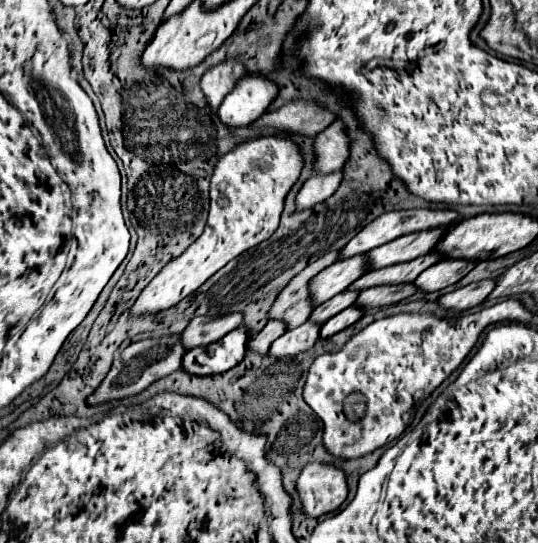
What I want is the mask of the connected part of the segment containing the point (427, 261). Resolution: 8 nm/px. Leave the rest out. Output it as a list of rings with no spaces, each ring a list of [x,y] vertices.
[[[425,254],[419,256],[411,262],[403,262],[403,264],[393,264],[387,268],[379,268],[379,270],[371,270],[367,274],[363,274],[357,282],[353,282],[353,286],[349,286],[351,290],[367,290],[371,286],[385,286],[385,284],[411,284],[425,268],[433,266],[435,262],[439,262],[441,256],[437,254]]]

